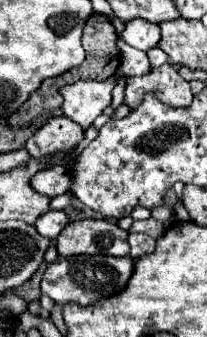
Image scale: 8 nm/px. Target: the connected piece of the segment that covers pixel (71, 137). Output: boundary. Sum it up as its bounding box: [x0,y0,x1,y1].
[27,116,85,162]

